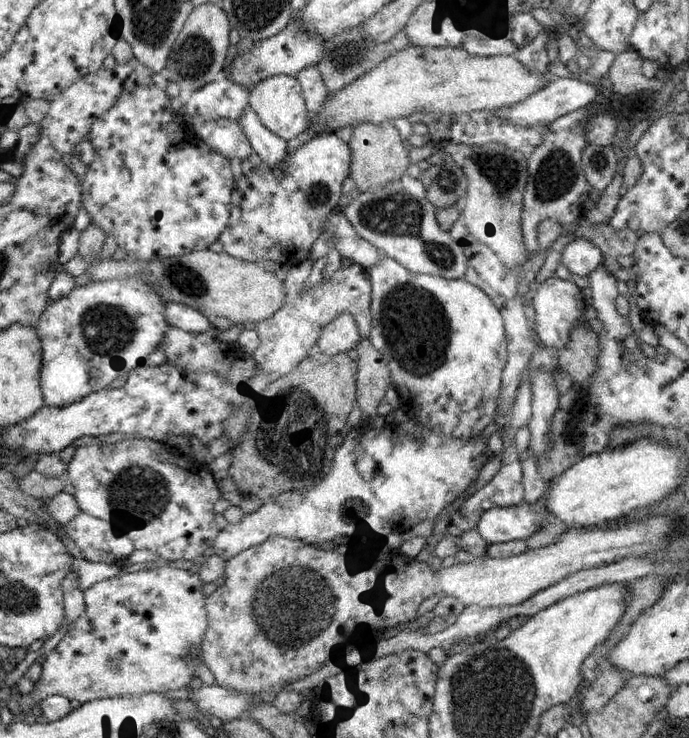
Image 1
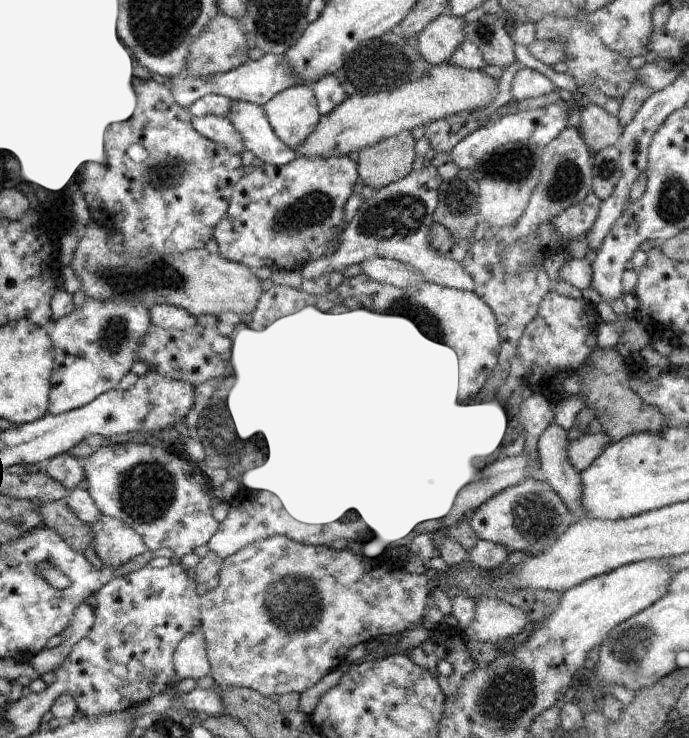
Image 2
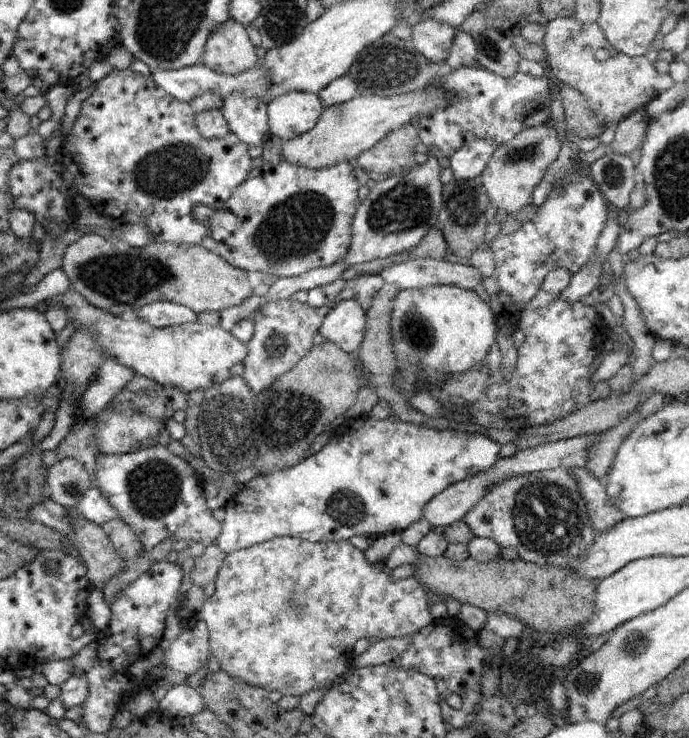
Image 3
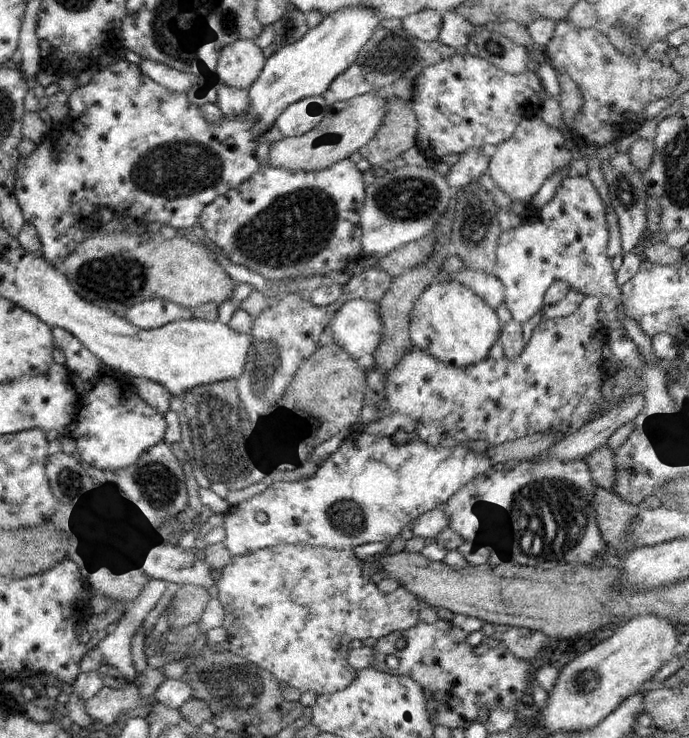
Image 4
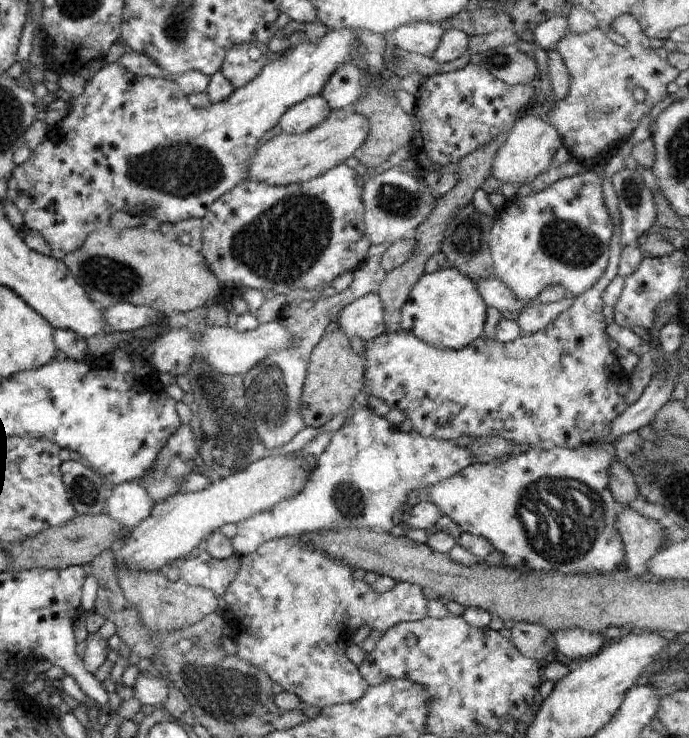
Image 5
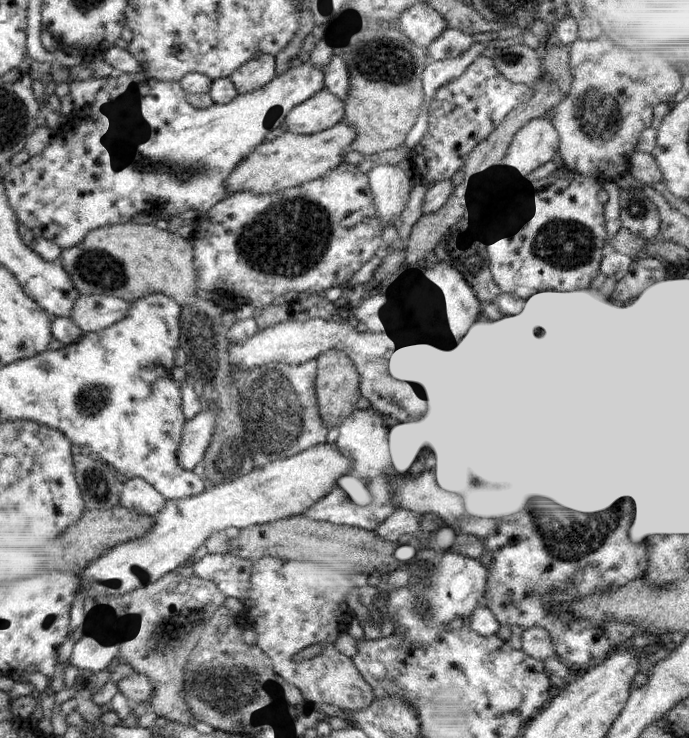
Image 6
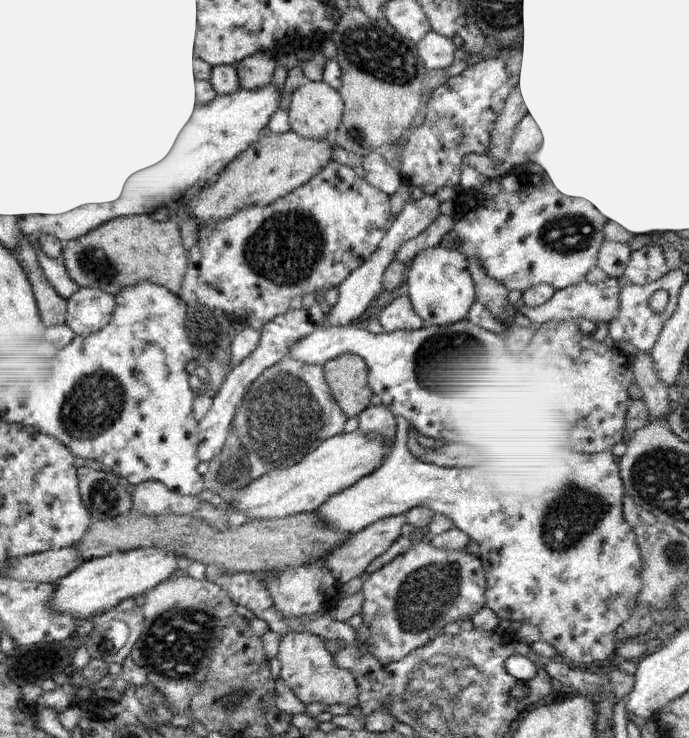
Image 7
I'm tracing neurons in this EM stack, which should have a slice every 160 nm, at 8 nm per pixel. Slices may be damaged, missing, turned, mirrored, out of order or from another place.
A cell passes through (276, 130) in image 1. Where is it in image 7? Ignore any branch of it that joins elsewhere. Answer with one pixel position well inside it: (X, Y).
(316, 111)

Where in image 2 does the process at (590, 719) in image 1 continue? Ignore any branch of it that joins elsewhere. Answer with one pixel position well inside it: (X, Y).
(631, 737)

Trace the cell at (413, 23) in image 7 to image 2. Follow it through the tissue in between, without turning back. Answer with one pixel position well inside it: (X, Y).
(438, 43)

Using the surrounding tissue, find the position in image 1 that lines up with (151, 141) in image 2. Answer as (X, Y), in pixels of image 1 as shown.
(152, 139)

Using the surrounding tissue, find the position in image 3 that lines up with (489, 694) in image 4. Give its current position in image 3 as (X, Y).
(499, 692)

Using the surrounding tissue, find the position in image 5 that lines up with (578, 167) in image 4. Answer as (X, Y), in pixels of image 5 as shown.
(576, 163)

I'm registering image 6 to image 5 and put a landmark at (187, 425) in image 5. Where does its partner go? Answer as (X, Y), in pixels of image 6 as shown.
(188, 428)

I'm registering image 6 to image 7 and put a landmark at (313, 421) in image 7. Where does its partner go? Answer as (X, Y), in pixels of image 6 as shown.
(305, 424)

